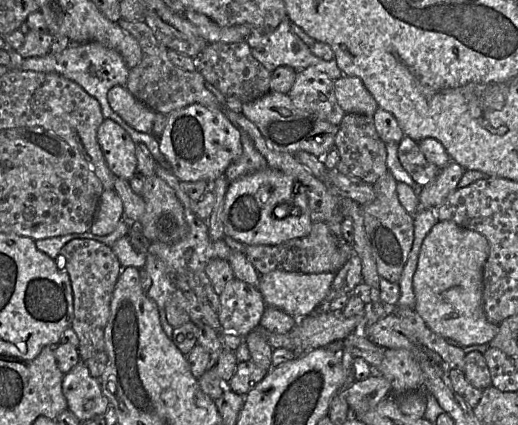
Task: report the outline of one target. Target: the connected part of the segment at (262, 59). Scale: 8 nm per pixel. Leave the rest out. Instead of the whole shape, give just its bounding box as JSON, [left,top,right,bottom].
[248,17,343,81]

